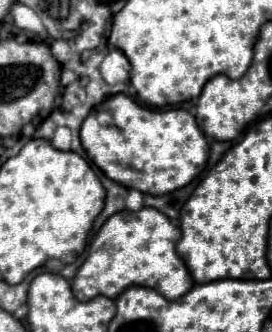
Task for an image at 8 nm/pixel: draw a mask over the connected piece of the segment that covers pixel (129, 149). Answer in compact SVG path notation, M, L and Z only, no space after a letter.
M124 94L110 96L102 104L98 104L88 118L82 124L80 130L80 140L82 146L88 154L88 158L114 182L126 186L126 188L136 188L144 194L152 196L162 196L168 192L174 192L188 182L192 182L206 166L208 160L208 140L202 134L202 130L196 124L196 118L182 110L182 108L172 108L172 110L150 110L134 102L132 98Z

